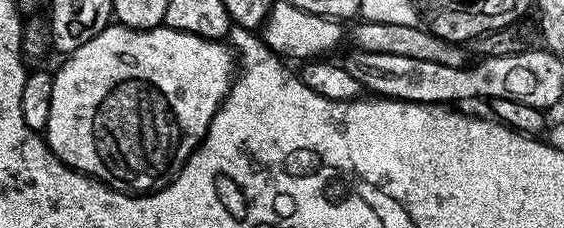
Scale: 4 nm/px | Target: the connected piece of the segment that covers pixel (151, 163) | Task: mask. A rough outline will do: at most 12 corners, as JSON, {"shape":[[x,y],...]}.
{"shape":[[108,25],[62,61],[66,167],[145,195],[231,91],[226,42]]}

